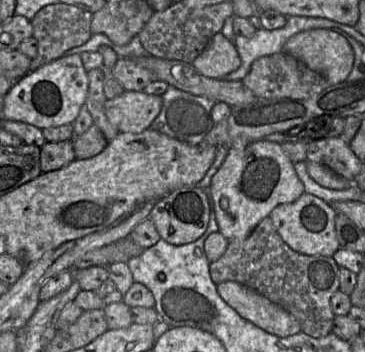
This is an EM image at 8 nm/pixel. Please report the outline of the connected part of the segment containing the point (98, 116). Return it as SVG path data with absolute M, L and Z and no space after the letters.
M92 69L87 72L89 78L88 96L85 107L91 114L94 124L102 131L107 142L112 141L118 134L118 129L113 126L105 113L107 97L104 93L105 77L102 69Z

